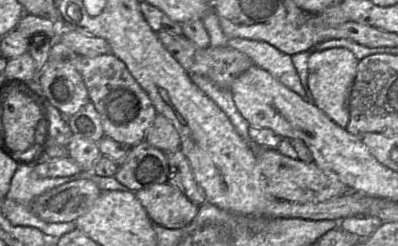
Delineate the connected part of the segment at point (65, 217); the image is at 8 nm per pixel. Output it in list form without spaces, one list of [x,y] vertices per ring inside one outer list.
[[[89,179],[73,180],[35,197],[30,209],[46,222],[75,222],[92,208],[101,192]]]

